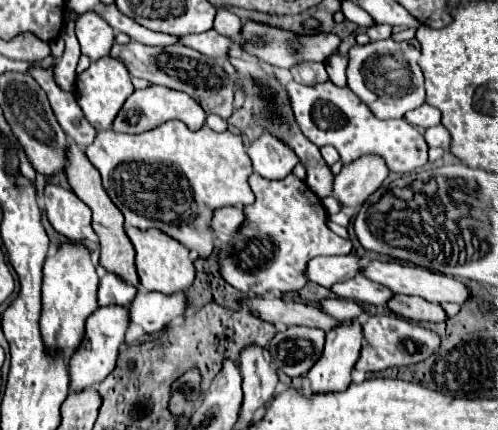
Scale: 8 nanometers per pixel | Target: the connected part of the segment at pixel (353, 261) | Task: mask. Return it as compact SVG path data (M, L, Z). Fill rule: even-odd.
M355 254L327 256L327 258L311 260L311 264L307 266L307 278L309 282L331 288L337 282L343 282L361 274L361 270L363 270L361 258Z

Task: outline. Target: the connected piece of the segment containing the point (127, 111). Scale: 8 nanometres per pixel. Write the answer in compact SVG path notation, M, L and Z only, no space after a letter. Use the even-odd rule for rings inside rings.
M149 86L145 90L135 90L127 102L123 104L123 108L119 110L119 114L113 120L113 130L119 134L141 134L147 130L153 130L157 126L161 126L167 120L181 120L187 124L189 130L199 130L205 124L207 114L203 112L201 104L197 100L193 100L191 96L177 92L177 90L169 90L165 86Z

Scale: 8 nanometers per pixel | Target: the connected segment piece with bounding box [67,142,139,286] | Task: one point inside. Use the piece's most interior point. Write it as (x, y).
(117, 253)

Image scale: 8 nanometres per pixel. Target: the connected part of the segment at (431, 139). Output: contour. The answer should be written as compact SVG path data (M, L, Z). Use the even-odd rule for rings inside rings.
M433 126L433 128L427 128L425 130L425 142L429 148L433 146L441 146L445 152L449 152L449 146L451 146L451 134L447 132L445 126Z

